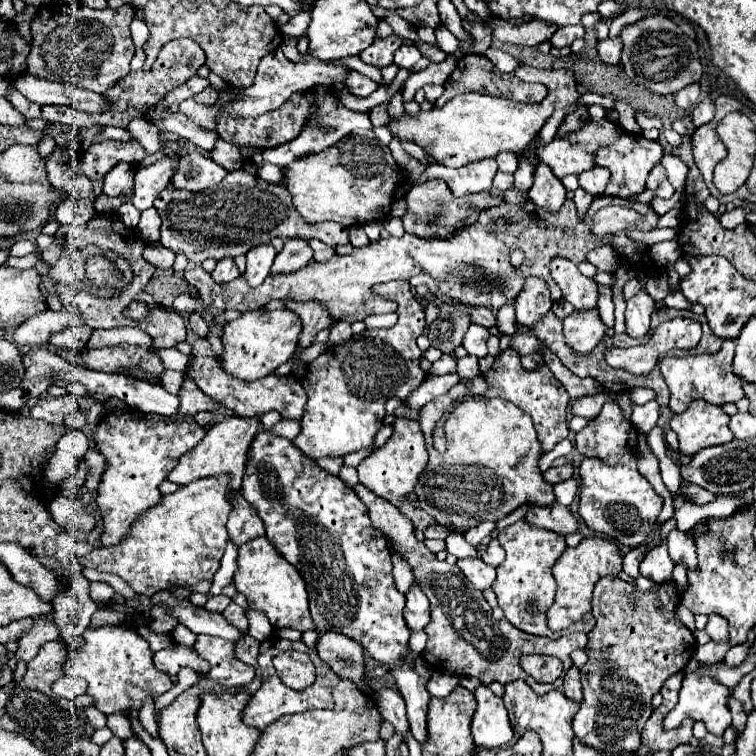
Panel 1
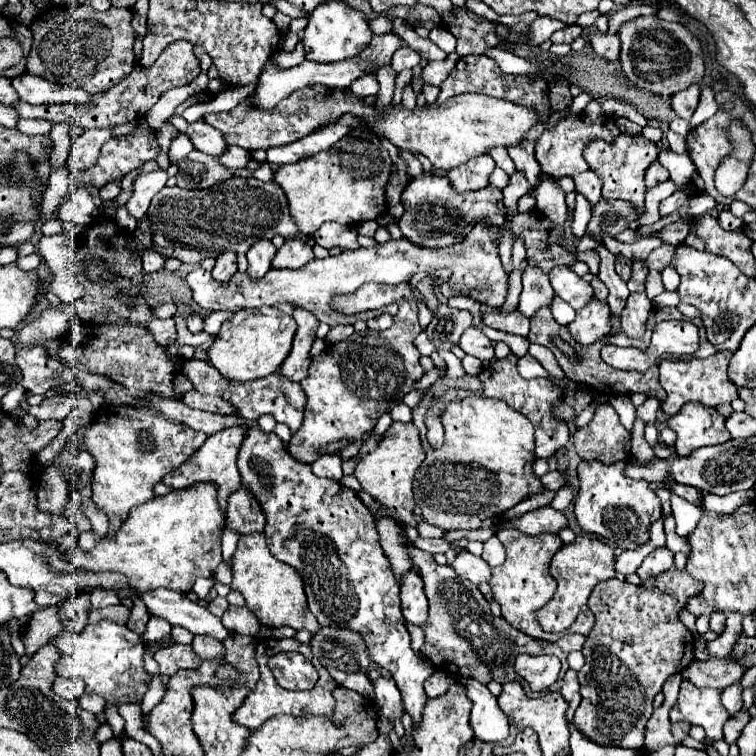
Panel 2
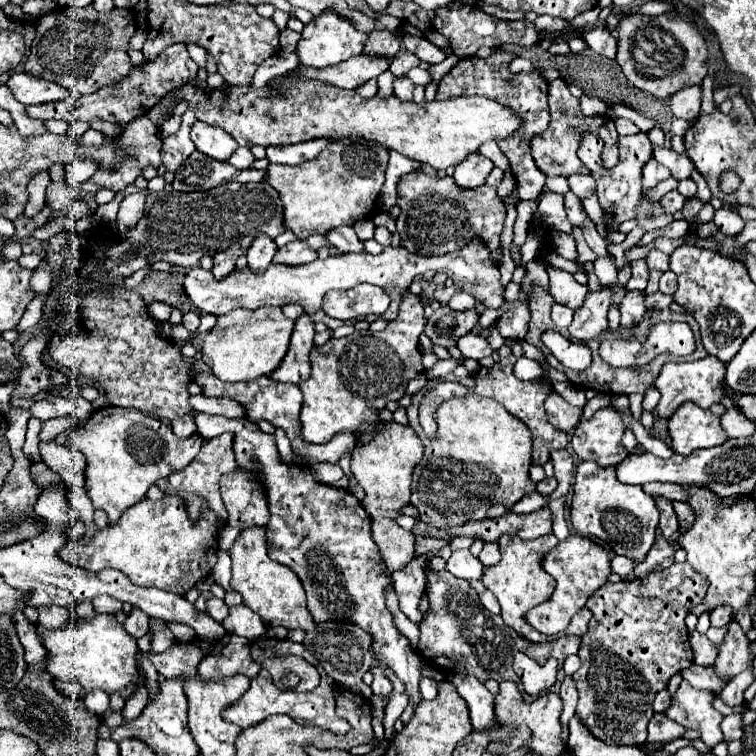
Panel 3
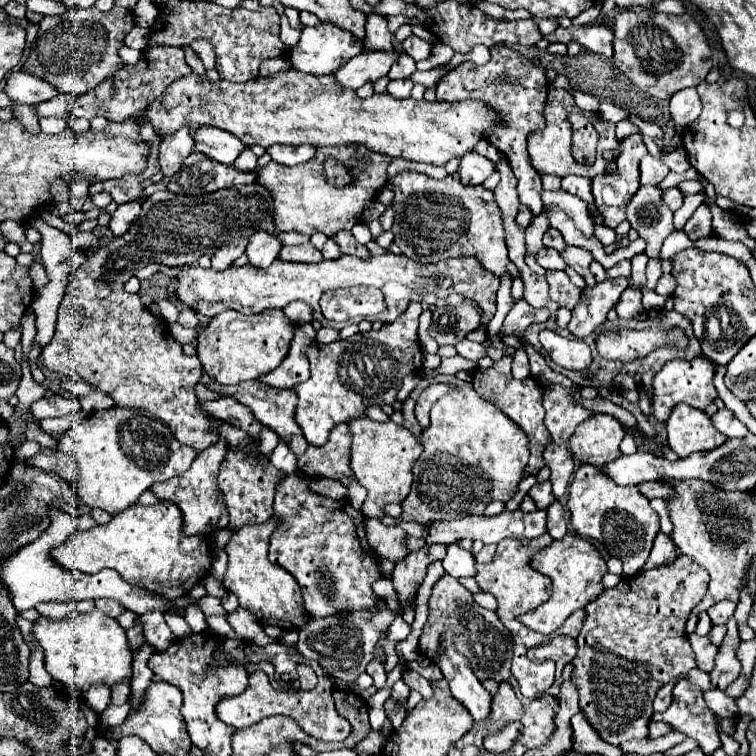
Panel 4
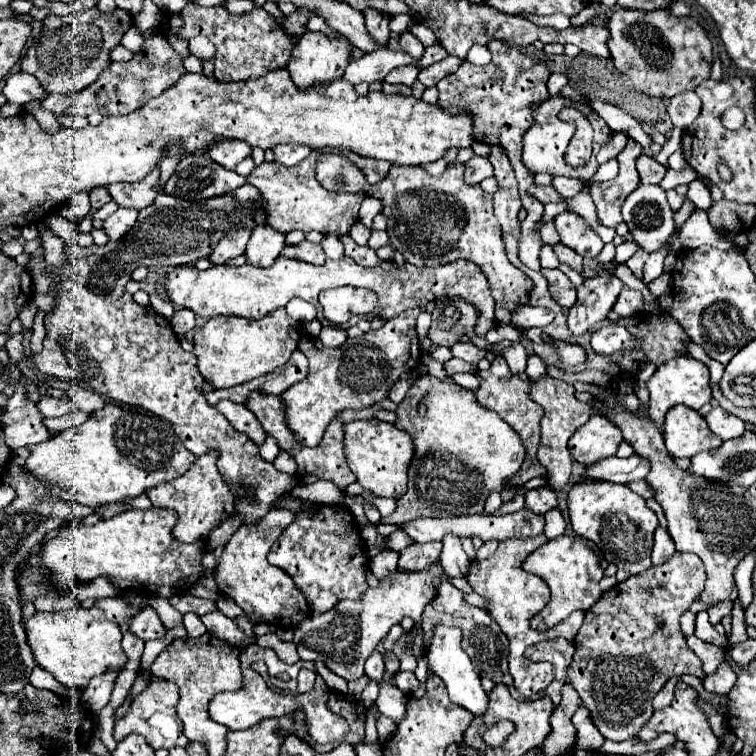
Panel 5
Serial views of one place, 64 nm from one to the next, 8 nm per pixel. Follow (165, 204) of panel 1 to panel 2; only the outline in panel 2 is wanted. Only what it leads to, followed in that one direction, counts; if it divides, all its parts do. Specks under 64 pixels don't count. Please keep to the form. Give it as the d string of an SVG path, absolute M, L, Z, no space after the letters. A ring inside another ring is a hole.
M234 176L208 190L184 190L178 186L166 186L152 200L148 214L152 218L152 230L154 230L152 248L168 258L180 258L182 262L194 266L198 266L208 256L218 258L218 254L222 252L246 254L258 240L272 240L274 236L282 236L288 240L300 236L300 230L296 228L296 222L290 214L284 190L276 182L260 182L256 178ZM326 222L320 226L320 230L316 234L312 234L312 238L324 246L324 248L342 248L342 250L356 250L360 248L356 242L356 228L348 228L344 224L338 222Z

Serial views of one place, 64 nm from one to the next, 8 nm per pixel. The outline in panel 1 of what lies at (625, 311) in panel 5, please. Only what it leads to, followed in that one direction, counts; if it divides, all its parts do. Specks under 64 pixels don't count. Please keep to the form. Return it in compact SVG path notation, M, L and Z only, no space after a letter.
M638 292L626 302L626 334L632 338L642 338L650 330L650 316L654 310L654 300L646 292Z

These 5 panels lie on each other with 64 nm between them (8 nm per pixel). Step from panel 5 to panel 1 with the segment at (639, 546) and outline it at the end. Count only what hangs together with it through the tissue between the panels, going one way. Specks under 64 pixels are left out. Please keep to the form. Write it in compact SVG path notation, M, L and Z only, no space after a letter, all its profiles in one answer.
M634 452L622 456L616 466L608 466L596 458L584 458L584 462L580 464L580 478L582 488L578 514L584 518L588 528L592 528L594 532L608 534L616 542L622 542L624 546L640 546L648 540L664 500L638 472L638 458Z

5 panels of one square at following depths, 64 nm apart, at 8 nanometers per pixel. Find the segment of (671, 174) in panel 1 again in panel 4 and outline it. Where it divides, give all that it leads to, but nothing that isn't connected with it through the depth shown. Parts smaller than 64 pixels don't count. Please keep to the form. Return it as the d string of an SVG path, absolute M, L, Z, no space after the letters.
M644 136L644 142L646 142L648 152L650 152L654 158L658 158L664 166L668 166L672 172L682 174L682 172L686 172L686 170L690 168L688 154L686 154L682 148L674 148L674 150L668 152L668 150L664 150L664 148L658 148L658 146L654 144L654 140L648 138L648 136Z

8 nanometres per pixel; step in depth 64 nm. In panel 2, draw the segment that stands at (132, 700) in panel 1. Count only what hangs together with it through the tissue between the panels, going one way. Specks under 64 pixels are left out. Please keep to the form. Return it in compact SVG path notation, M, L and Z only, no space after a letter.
M114 622L88 624L88 628L84 628L84 632L76 636L62 632L60 636L52 638L52 644L56 644L62 652L62 658L56 664L58 676L82 678L86 682L86 692L100 694L106 700L106 708L140 702L144 692L150 688L152 676L144 668L146 646L140 634L136 634L128 626Z

